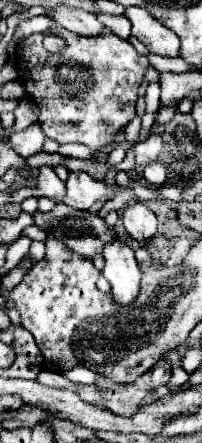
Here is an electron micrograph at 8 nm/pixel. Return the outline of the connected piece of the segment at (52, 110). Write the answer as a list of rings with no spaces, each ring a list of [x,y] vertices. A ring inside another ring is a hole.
[[[61,26],[54,27],[53,34],[68,43],[62,57],[55,57],[47,51],[41,53],[36,44],[17,49],[19,65],[28,62],[20,69],[20,77],[28,99],[40,109],[40,127],[44,135],[60,145],[84,143],[92,149],[114,143],[114,135],[122,131],[136,115],[138,87],[144,71],[148,69],[148,59],[138,55],[128,40],[107,29],[96,38],[76,36]],[[33,61],[40,63],[38,73],[36,69],[32,71]],[[75,65],[85,69],[73,67]],[[54,70],[58,71],[56,77]]]

